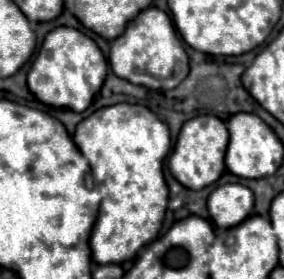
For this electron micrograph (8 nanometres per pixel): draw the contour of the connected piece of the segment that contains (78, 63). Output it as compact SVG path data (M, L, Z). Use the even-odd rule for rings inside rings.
M56 27L46 35L32 63L32 69L28 73L28 89L44 105L64 107L74 113L82 113L92 103L92 97L100 91L106 79L106 71L108 63L90 37L72 27Z

